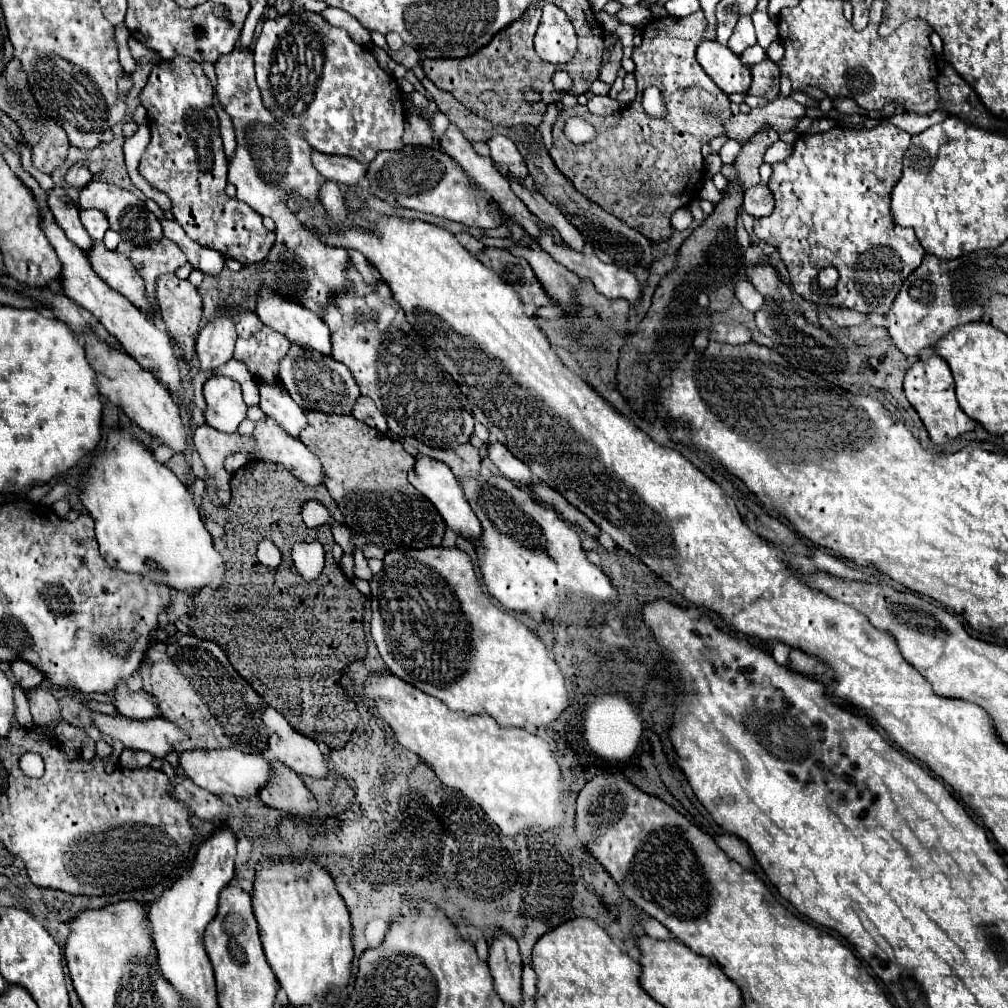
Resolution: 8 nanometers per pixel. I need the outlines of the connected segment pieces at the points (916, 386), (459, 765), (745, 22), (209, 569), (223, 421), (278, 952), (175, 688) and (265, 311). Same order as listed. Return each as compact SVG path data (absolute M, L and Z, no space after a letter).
M933 353L931 357L919 359L917 363L913 363L905 373L903 389L905 389L907 401L919 413L919 417L929 433L929 439L933 443L941 445L941 443L945 443L945 439L955 439L955 437L975 429L977 423L963 413L963 409L959 407L959 403L955 399L955 385L953 385L951 369L949 369L947 361L941 359L939 355Z
M377 673L371 675L365 683L365 695L373 695L373 701L377 705L379 715L387 721L387 725L393 729L397 741L417 753L441 779L443 785L459 789L465 797L479 803L483 811L489 815L491 821L499 825L499 829L505 835L519 835L519 833L541 833L555 827L561 827L563 823L563 805L561 805L561 793L565 791L565 785L561 781L559 765L553 757L553 751L549 749L547 741L541 737L521 729L521 727L505 727L497 723L491 715L469 715L469 713L455 713L447 709L447 705L417 687L413 687L407 681L401 681L393 673Z
M743 15L739 21L737 21L737 27L733 29L733 35L729 39L729 49L737 55L741 55L747 47L755 45L757 43L757 37L755 37L755 27L751 23L751 17L749 15Z
M111 429L107 433L105 449L91 459L91 465L87 467L87 473L81 481L79 499L95 521L99 551L111 567L127 573L147 575L153 581L191 593L209 583L223 583L223 559L213 547L213 539L205 529L197 507L193 505L191 493L175 477L175 473L165 463L159 463L153 457L153 453L131 431Z
M211 377L203 385L203 397L207 403L207 407L203 411L205 423L221 433L235 433L239 423L245 419L245 413L247 413L247 405L245 405L243 395L241 395L241 385L229 377Z
M261 857L255 869L253 883L253 915L259 923L259 937L267 961L271 963L279 985L287 991L291 1005L309 1005L313 997L321 999L327 991L341 991L351 977L353 947L351 942L351 923L343 897L339 895L333 877L315 861L291 859L279 861L277 857Z
M175 633L165 643L151 641L137 671L143 679L143 691L157 699L161 715L175 723L185 739L175 749L239 749L243 753L263 753L267 749L267 729L259 719L263 699L231 667L225 651L195 635Z
M261 289L259 295L257 295L257 305L255 305L255 313L259 315L259 319L269 325L271 329L283 333L289 341L297 343L297 345L303 345L307 349L315 349L323 355L329 355L331 353L331 339L329 339L329 329L327 325L321 321L321 317L313 311L309 311L307 307L299 305L297 301L291 301L291 299L285 299L281 297L279 293L271 291L271 289Z

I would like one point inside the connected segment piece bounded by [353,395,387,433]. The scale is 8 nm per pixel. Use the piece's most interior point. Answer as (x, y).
(365, 410)

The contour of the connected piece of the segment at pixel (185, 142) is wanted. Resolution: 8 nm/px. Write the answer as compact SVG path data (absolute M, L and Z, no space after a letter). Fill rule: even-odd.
M191 57L157 63L139 99L147 109L151 131L139 173L171 199L175 221L191 239L207 249L233 257L243 265L263 261L275 243L275 233L263 227L259 213L225 193L227 157L223 153L219 119L213 109L213 85L201 65Z

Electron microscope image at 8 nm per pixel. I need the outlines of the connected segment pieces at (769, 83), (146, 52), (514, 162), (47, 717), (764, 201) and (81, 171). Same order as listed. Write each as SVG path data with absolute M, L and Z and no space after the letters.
M765 57L757 65L751 65L751 73L753 73L753 83L751 83L751 89L747 91L749 95L759 95L759 97L765 97L767 101L773 101L779 97L781 73L779 73L779 67L769 57Z
M129 39L129 49L131 49L133 57L150 57L150 56L159 57L151 49L145 47L145 45L139 43L139 41L133 41L133 39Z
M493 135L489 141L487 141L489 149L491 149L491 159L497 163L497 165L505 165L509 169L509 173L517 179L525 179L529 173L527 173L527 165L521 157L521 153L517 151L515 143L505 137L505 135Z
M45 683L27 691L25 695L29 699L29 709L31 709L35 725L51 725L51 721L55 721L55 723L61 721L57 699L53 697L51 689Z
M759 183L759 185L753 185L749 189L745 189L745 199L743 199L743 209L761 219L761 217L767 217L773 213L773 195L771 191L767 189L767 185Z
M77 161L75 165L71 165L71 169L67 173L67 183L73 185L73 187L77 187L77 189L85 187L91 179L93 179L93 173L89 171L87 161Z

